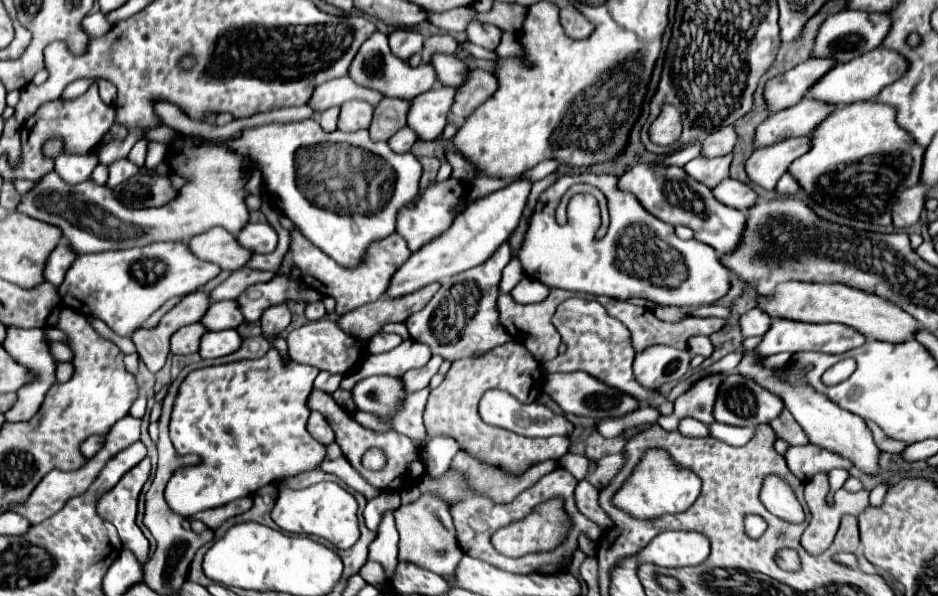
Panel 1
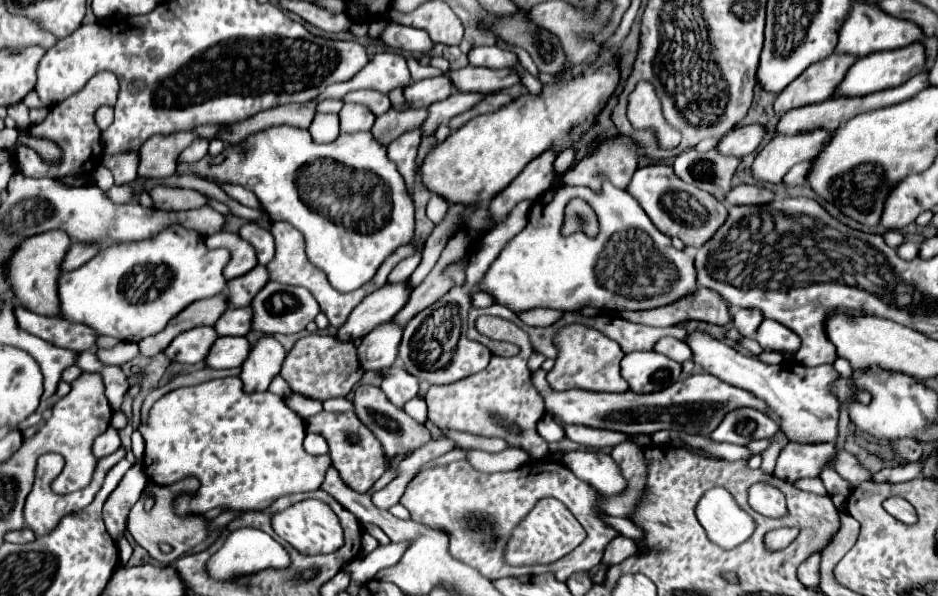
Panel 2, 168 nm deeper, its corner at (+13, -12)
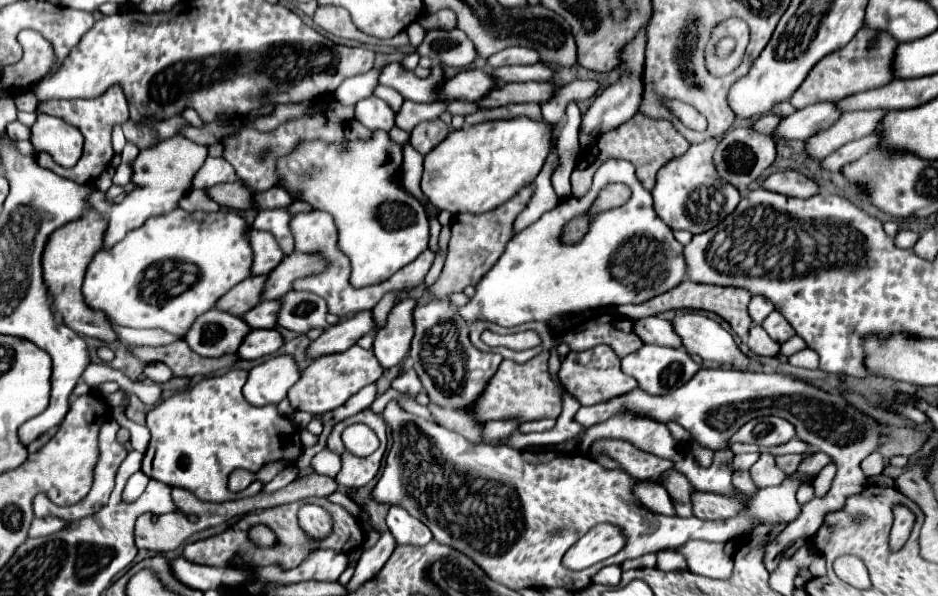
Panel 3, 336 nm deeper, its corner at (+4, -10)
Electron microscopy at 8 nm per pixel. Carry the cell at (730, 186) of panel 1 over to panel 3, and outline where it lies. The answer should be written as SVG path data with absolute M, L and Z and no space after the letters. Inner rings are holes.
M789 170L789 174L787 172L771 174L769 178L765 178L761 188L767 188L777 194L785 194L785 196L797 196L797 198L809 198L819 192L819 188L813 180L809 180L807 176L803 176L801 172L795 172L795 170Z

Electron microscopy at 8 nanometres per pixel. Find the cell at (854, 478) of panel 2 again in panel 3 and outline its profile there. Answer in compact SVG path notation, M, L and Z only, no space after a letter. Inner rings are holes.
M809 450L809 452L805 452L805 454L787 454L787 456L777 456L775 460L777 460L777 466L779 466L785 474L793 474L793 472L797 472L799 464L801 464L805 458L813 456L813 454L815 454L815 452Z

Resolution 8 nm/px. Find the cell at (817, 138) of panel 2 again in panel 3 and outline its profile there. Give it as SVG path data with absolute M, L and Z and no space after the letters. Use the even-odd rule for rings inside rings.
M867 110L867 112L847 112L841 114L837 124L827 130L821 130L805 140L805 154L813 160L823 160L839 146L869 136L883 118L883 110Z

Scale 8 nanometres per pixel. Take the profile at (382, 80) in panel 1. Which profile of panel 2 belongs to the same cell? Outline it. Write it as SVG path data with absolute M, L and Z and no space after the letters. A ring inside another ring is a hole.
M440 74L436 78L412 82L404 90L404 96L406 96L406 102L410 108L428 108L434 102L448 98L452 92L454 92L452 80L446 74Z

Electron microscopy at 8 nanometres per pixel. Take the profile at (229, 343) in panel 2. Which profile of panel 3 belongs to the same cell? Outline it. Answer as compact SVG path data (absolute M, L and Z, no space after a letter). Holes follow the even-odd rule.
M251 330L237 350L239 360L257 360L271 356L281 346L281 334L277 330Z

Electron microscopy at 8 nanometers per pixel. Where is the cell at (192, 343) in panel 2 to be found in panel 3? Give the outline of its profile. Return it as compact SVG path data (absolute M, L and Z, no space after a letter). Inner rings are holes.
M211 308L211 312L205 312L203 316L199 316L199 320L195 320L185 336L185 342L191 350L199 352L199 356L215 358L235 354L249 330L251 328L243 322L243 318Z

